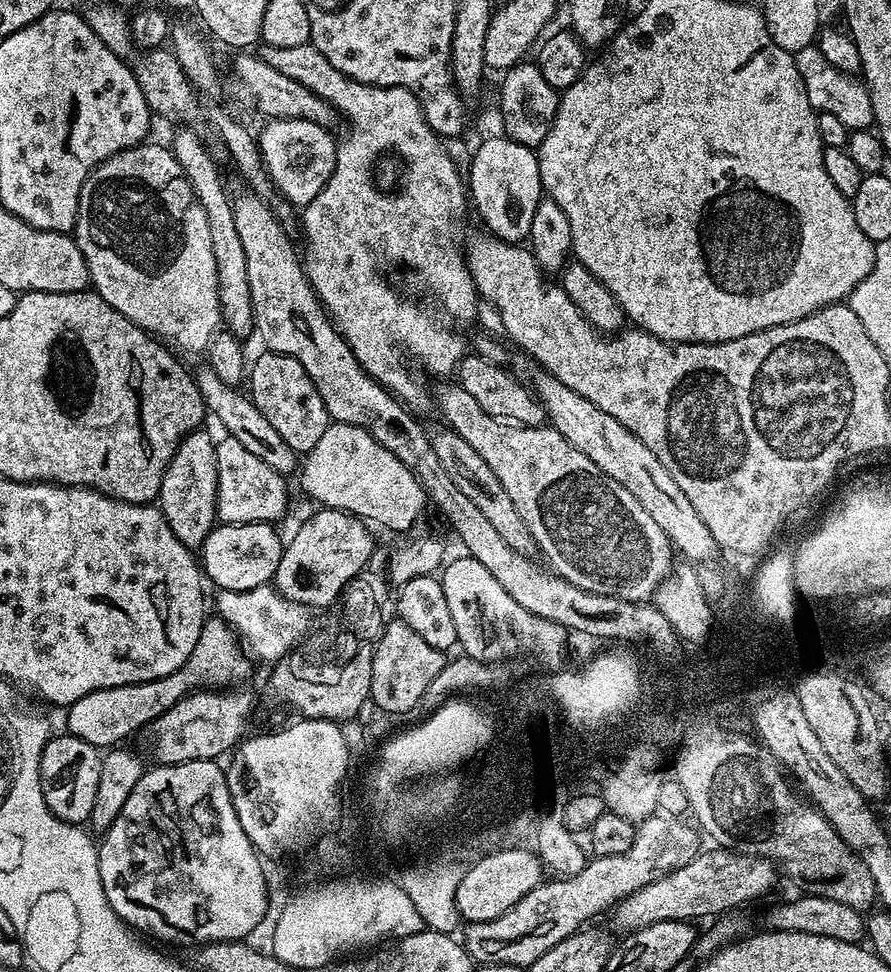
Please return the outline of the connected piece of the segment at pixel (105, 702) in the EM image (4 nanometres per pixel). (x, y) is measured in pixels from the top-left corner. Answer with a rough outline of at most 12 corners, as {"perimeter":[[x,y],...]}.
{"perimeter":[[205,619],[163,680],[94,690],[67,705],[67,735],[107,750],[193,690],[252,672],[236,632]]}

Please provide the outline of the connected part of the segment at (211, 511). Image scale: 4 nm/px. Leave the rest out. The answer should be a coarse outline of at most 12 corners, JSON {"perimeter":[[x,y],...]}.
{"perimeter":[[186,436],[158,507],[193,550],[216,527],[217,441]]}

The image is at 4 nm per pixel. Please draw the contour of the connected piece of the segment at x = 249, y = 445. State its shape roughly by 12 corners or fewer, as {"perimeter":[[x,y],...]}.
{"perimeter":[[204,362],[193,373],[205,409],[283,476],[299,455],[254,406]]}

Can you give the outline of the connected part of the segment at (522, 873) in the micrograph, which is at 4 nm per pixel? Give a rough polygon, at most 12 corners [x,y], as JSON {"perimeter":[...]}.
{"perimeter":[[533,851],[481,856],[456,882],[461,921],[506,914],[545,879]]}

